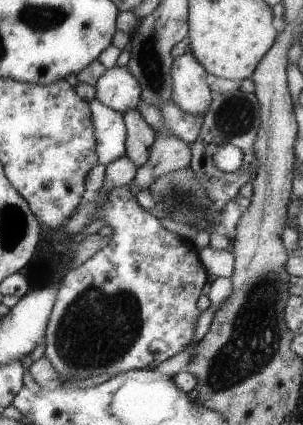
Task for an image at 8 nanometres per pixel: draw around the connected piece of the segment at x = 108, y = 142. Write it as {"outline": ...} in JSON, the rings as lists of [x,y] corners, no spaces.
{"outline":[[[94,98],[89,102],[95,136],[95,151],[100,165],[125,154],[126,127],[123,114],[103,105]]]}

